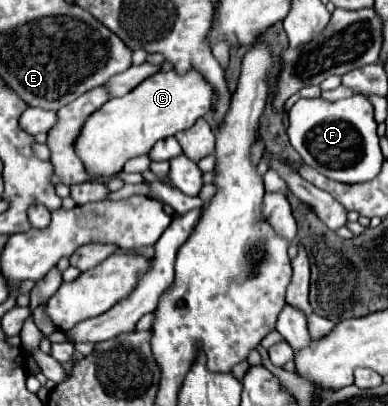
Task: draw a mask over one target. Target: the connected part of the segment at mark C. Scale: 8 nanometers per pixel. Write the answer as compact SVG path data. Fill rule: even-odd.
M157 72L139 86L135 86L123 98L111 98L101 110L95 110L83 124L79 140L75 140L75 154L83 160L91 178L113 178L125 162L133 156L147 154L157 140L175 136L205 116L213 104L213 88L203 80L199 72L187 72L185 76L171 72Z

